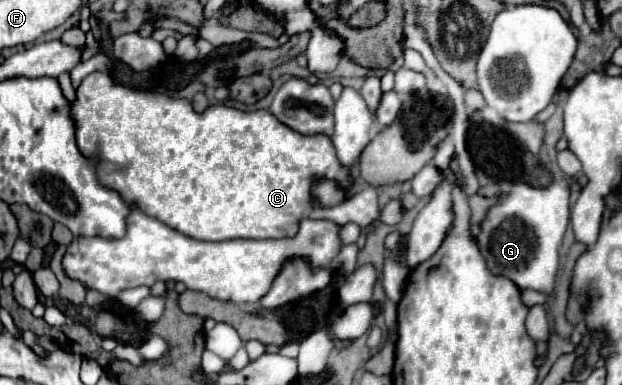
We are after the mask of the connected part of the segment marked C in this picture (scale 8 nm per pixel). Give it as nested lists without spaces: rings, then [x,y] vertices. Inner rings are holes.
[[[93,72],[89,74],[79,88],[75,90],[75,102],[71,102],[71,120],[75,124],[75,142],[79,152],[85,158],[91,158],[93,162],[97,162],[97,178],[99,182],[109,188],[115,190],[129,206],[137,206],[141,212],[145,212],[151,218],[161,220],[163,224],[167,224],[169,228],[195,238],[195,240],[205,240],[205,242],[221,242],[221,240],[233,240],[233,238],[255,238],[255,240],[265,240],[265,238],[285,238],[285,236],[293,236],[297,232],[299,220],[303,218],[303,212],[309,206],[315,206],[309,194],[309,184],[311,184],[311,176],[319,176],[319,178],[329,178],[329,180],[337,180],[341,186],[351,188],[353,180],[359,176],[357,166],[345,168],[337,162],[333,144],[327,136],[303,136],[297,134],[293,130],[289,130],[287,126],[281,126],[281,122],[277,122],[277,118],[273,118],[273,114],[269,114],[267,110],[255,110],[255,112],[241,112],[235,108],[229,108],[225,104],[215,104],[209,106],[205,112],[195,112],[193,104],[185,98],[173,98],[167,94],[157,94],[157,92],[139,92],[139,90],[131,90],[123,84],[117,84],[111,80],[109,74],[103,72]]]

